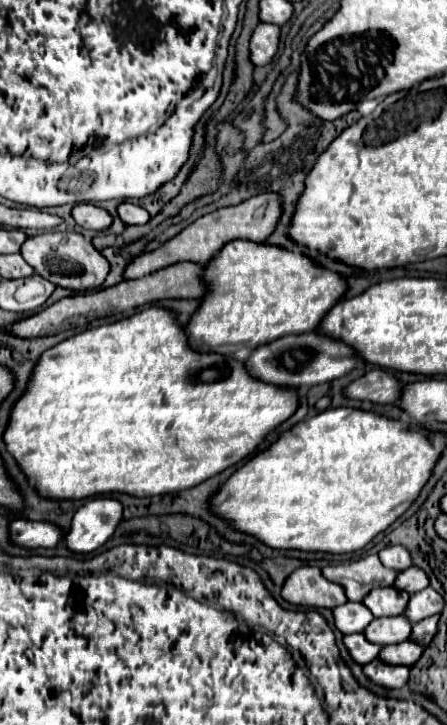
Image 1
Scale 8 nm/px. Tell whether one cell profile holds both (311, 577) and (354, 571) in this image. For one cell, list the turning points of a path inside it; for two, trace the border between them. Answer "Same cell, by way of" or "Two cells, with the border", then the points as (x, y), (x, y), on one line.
Two cells, with the border (321, 569), (324, 579), (343, 587), (344, 595), (348, 601)

